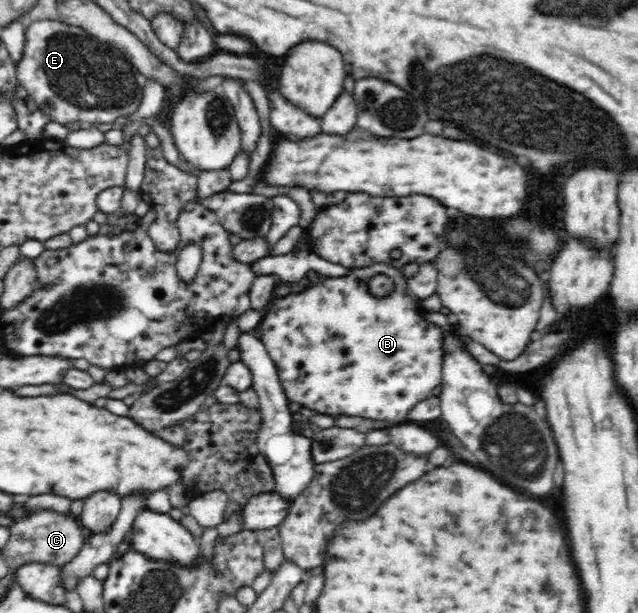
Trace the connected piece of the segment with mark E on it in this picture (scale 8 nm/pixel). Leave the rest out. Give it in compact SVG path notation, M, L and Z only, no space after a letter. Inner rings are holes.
M35 20L27 30L27 46L23 62L17 66L17 79L27 90L37 107L45 110L51 122L66 126L70 122L81 121L83 128L90 123L112 123L119 117L130 117L143 99L143 89L149 80L135 67L135 64L115 46L99 41L92 34L64 23L61 20Z

